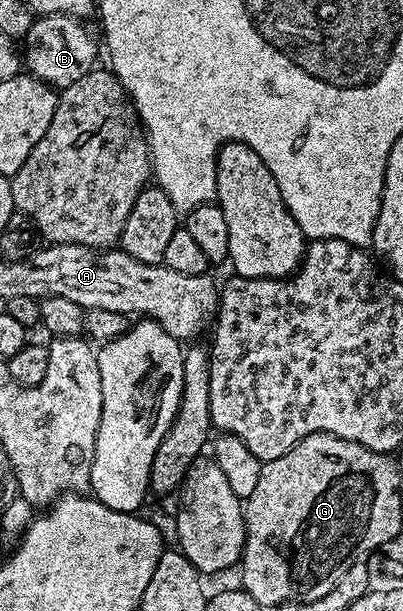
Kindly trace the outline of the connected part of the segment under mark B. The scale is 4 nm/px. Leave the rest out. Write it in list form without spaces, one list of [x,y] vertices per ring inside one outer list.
[[[38,16],[24,41],[25,71],[58,90],[72,86],[72,82],[80,82],[84,74],[94,71],[94,59],[98,56],[98,48],[100,52],[100,44],[94,41],[93,34],[82,24],[85,23],[76,16]]]

